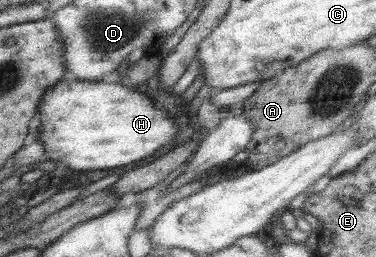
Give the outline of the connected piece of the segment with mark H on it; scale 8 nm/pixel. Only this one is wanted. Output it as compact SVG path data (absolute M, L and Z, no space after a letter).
M114 78L97 81L61 81L48 87L42 94L37 106L39 130L36 141L43 146L44 159L64 164L75 171L93 171L123 167L138 163L161 146L169 145L175 139L179 127L171 121L171 114L157 109L150 98L138 92L134 85L121 83Z

